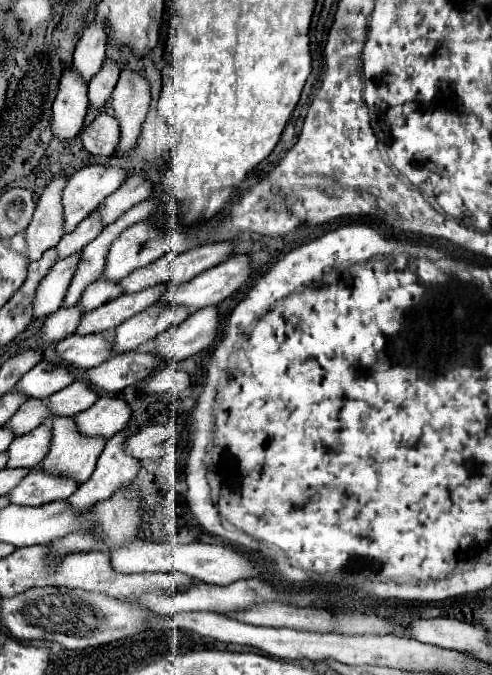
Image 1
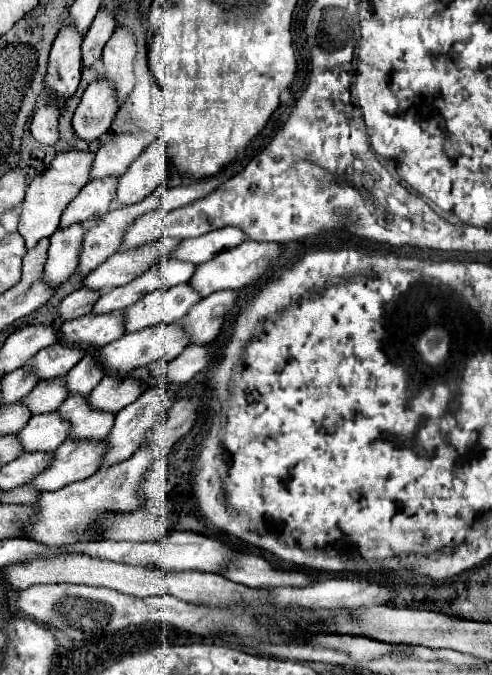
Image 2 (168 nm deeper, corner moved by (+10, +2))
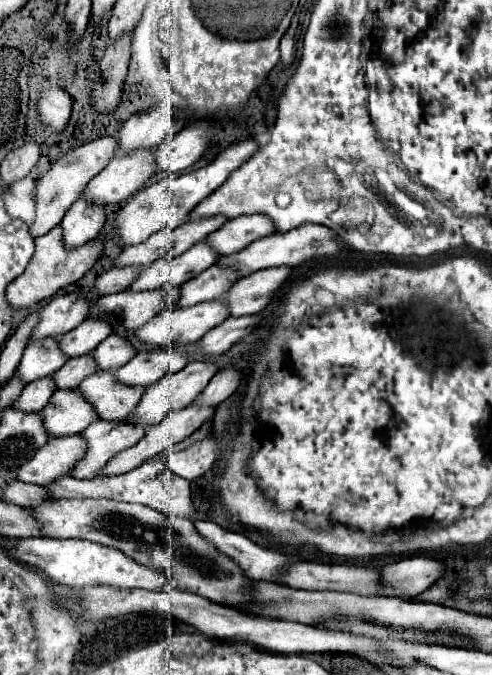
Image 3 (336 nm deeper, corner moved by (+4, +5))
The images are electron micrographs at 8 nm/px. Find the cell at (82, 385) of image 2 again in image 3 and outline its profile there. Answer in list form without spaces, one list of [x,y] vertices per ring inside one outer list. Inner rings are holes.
[[[110,334],[104,342],[98,344],[98,350],[94,350],[92,358],[96,362],[98,372],[106,372],[124,366],[134,354],[136,350],[122,336]]]

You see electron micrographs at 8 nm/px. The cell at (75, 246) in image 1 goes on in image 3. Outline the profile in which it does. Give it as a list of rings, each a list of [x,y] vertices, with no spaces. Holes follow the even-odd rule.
[[[136,150],[130,156],[116,156],[86,186],[82,198],[92,204],[120,204],[138,192],[154,174],[154,150]]]

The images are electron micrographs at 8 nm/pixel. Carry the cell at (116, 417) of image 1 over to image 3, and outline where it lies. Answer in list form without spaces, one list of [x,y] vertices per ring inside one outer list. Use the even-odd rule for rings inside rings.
[[[158,348],[154,352],[138,352],[128,364],[114,372],[116,380],[124,386],[142,386],[162,380],[164,376],[182,370],[188,358],[178,348]]]

